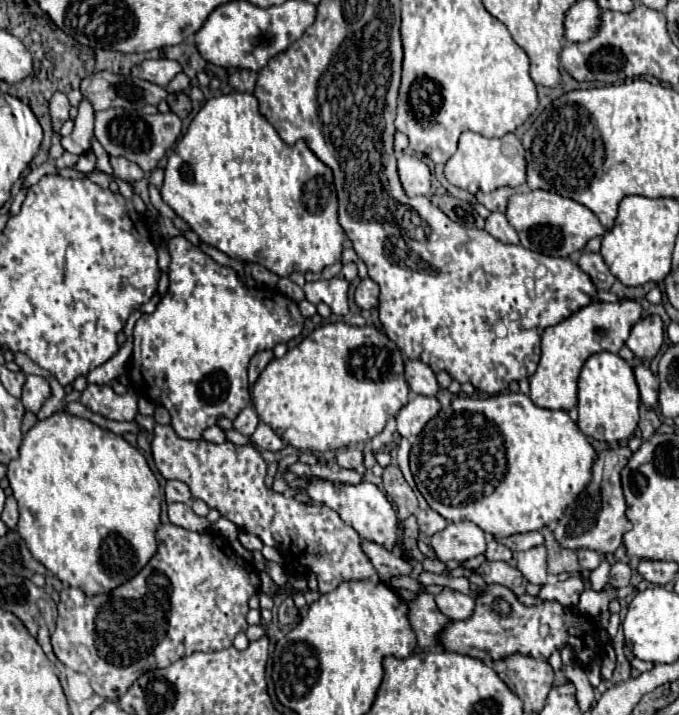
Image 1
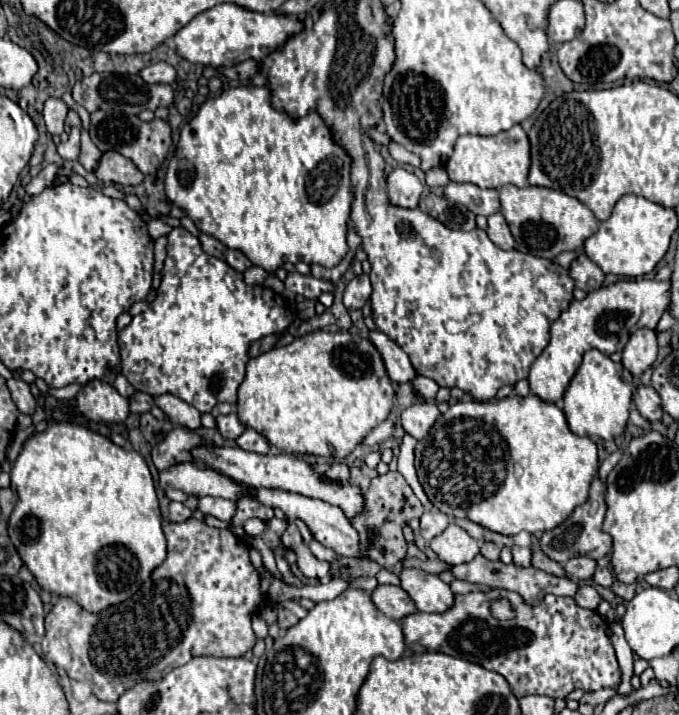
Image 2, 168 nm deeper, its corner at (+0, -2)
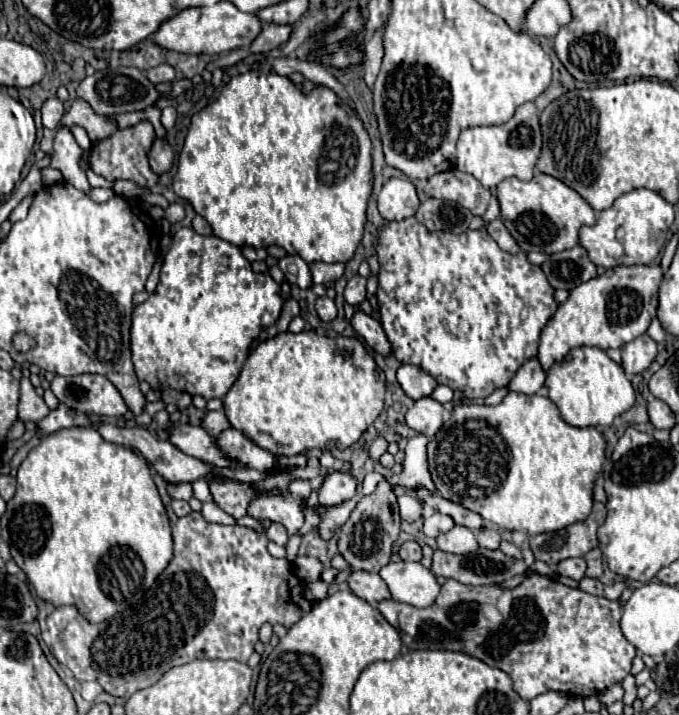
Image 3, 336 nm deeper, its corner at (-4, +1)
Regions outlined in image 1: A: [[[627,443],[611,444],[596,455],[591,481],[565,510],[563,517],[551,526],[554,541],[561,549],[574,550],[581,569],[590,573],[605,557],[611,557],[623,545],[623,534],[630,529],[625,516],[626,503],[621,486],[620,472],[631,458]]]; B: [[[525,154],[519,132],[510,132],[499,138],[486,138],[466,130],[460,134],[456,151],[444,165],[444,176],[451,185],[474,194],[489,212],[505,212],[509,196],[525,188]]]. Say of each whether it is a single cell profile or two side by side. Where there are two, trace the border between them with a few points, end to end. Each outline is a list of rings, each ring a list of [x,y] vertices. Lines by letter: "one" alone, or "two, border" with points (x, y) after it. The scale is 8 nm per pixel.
A: two, border (575, 550), (581, 548), (592, 549), (605, 556)
B: two, border (516, 190), (509, 186), (499, 186), (488, 192), (479, 189), (474, 194)

